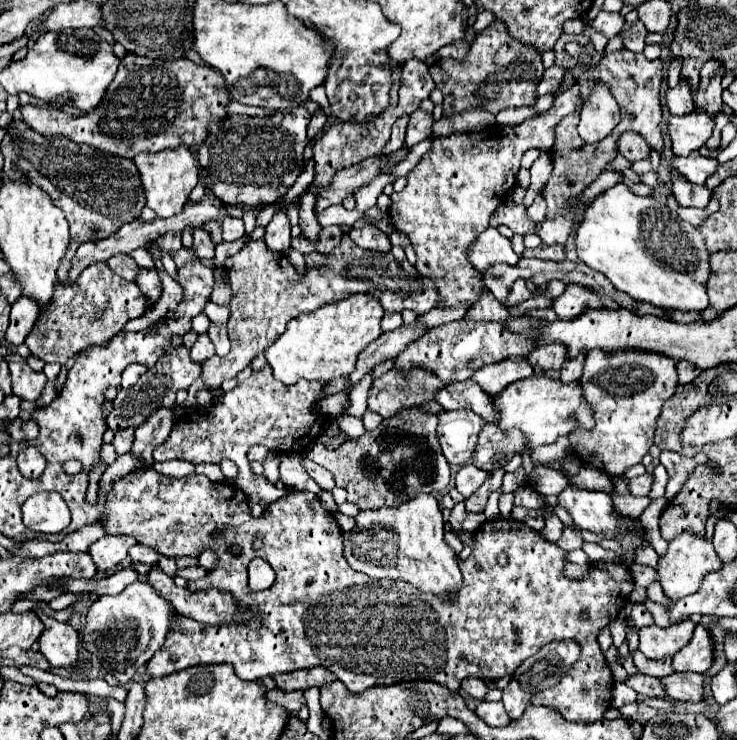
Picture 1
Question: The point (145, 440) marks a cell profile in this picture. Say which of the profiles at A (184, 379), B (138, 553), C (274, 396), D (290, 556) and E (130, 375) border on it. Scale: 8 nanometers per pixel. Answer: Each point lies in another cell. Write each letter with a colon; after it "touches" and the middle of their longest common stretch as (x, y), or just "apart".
A: touches (151, 414)
B: apart
C: touches (163, 442)
D: touches (144, 469)
E: apart

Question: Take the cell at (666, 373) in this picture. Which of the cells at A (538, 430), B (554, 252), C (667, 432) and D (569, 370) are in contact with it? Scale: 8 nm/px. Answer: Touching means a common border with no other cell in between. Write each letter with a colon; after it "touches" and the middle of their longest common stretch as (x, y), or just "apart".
A: touches (576, 417)
B: apart
C: touches (660, 411)
D: touches (582, 366)

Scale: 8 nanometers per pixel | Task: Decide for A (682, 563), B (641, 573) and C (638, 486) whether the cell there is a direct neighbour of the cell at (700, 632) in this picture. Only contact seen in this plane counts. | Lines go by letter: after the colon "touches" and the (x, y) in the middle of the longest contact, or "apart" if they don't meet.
A: apart
B: apart
C: apart

